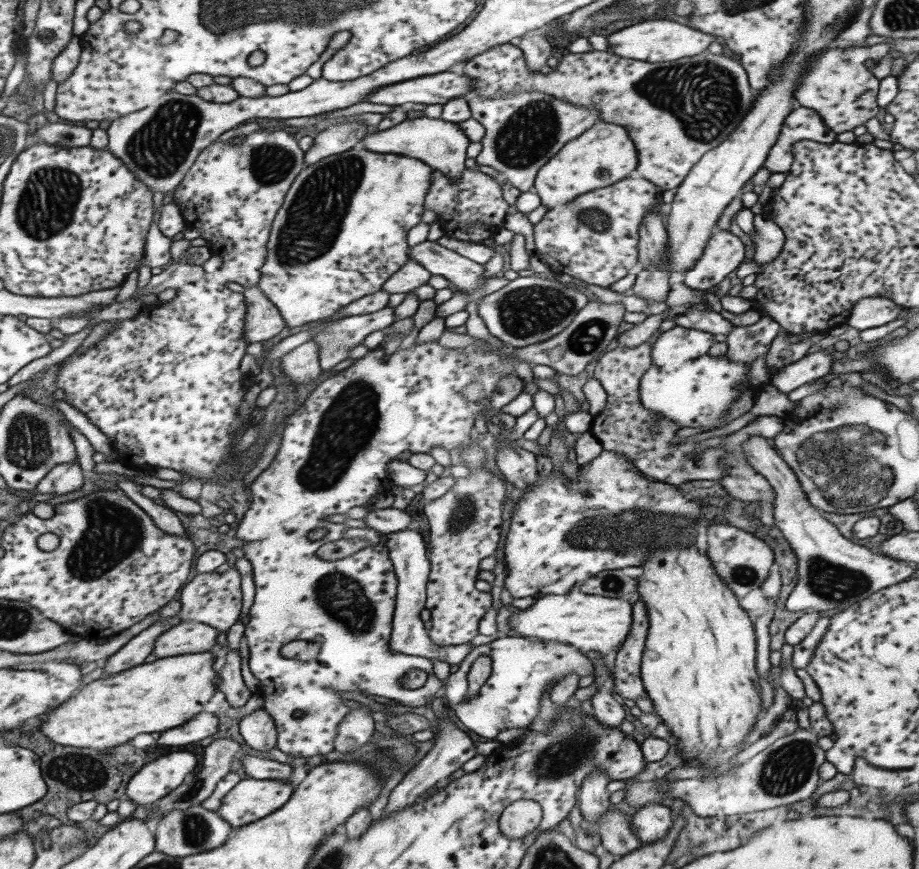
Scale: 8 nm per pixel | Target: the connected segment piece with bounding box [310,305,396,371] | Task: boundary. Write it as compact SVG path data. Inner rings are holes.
M387 305L373 313L351 315L331 321L310 338L319 347L320 370L331 371L339 362L349 357L352 348L362 344L365 336L389 326L394 321L394 308Z

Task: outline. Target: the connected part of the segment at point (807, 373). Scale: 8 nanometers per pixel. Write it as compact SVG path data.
M823 350L807 353L800 360L787 364L775 372L771 376L769 384L774 381L781 388L781 392L787 396L791 390L828 374L833 361L833 356Z

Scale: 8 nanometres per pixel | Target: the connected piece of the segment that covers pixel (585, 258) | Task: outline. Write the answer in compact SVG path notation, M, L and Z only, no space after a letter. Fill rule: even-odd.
M630 174L609 186L596 188L576 196L571 202L558 204L546 210L541 220L532 225L534 236L534 256L545 262L555 275L564 273L577 278L584 284L593 284L608 288L619 278L627 276L627 270L633 268L638 261L638 228L645 213L653 210L657 204L660 189L642 177Z

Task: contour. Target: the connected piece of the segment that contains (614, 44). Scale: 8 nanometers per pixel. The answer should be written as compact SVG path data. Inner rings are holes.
M651 20L631 24L627 28L623 26L606 36L608 51L621 58L631 60L643 60L650 63L666 63L706 51L708 44L714 41L715 36L699 32L697 29L687 27L669 20Z

